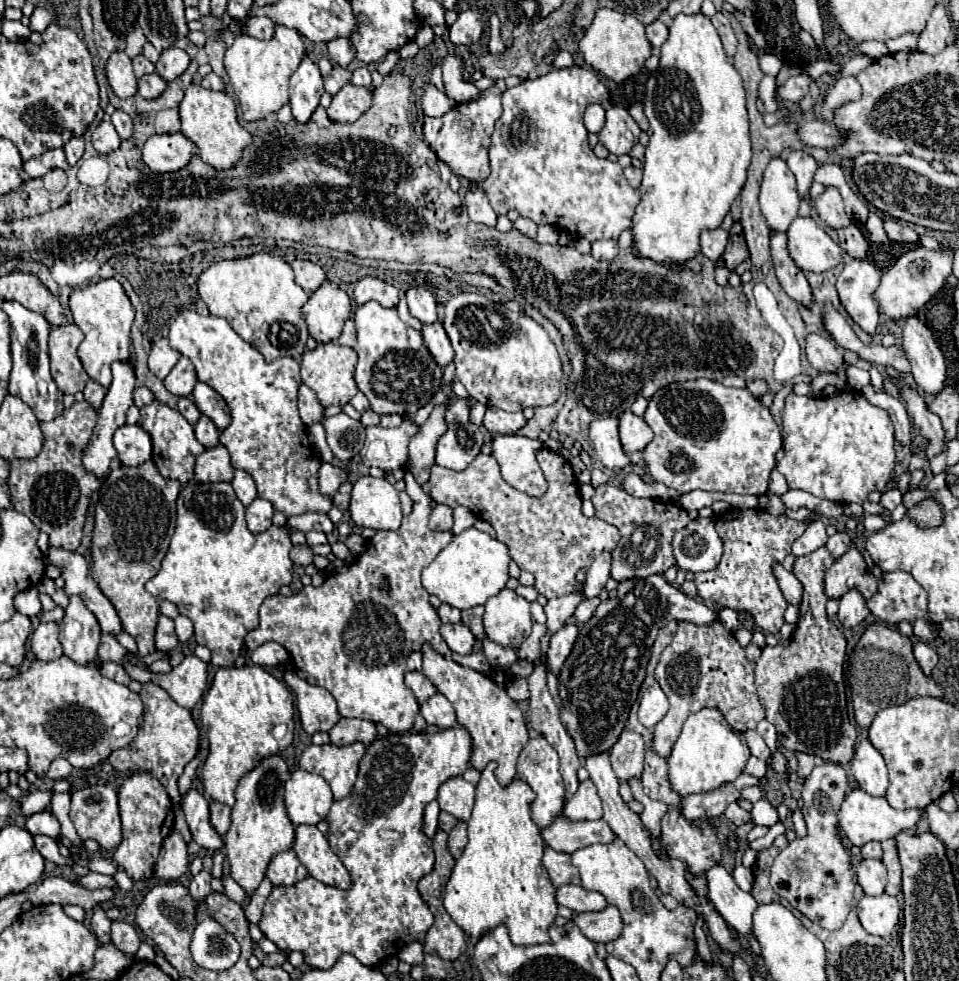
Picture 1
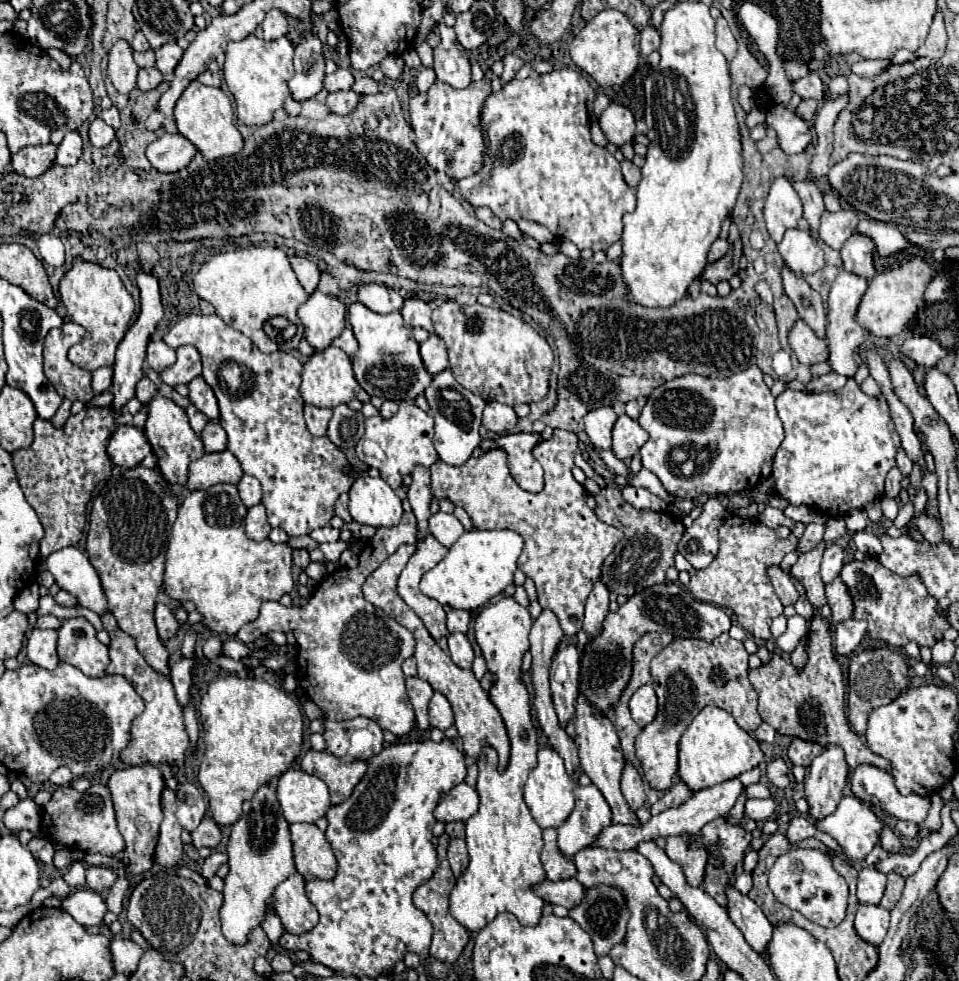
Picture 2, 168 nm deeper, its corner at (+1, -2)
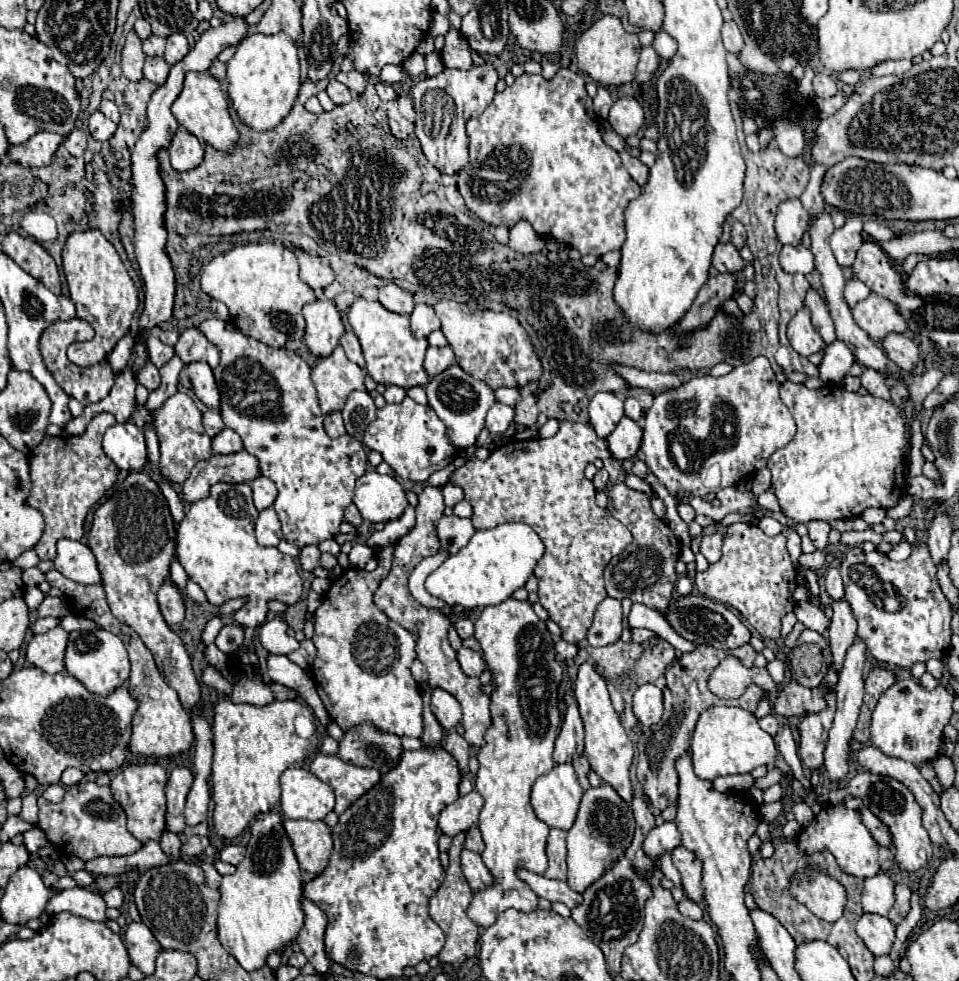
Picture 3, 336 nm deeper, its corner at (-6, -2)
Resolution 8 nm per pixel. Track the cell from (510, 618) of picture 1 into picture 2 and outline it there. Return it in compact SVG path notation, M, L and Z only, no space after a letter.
M501 597L489 603L489 607L483 607L483 611L477 615L475 621L475 639L483 651L483 657L487 661L487 667L491 673L497 675L495 685L491 687L489 695L495 707L499 709L503 721L507 723L507 731L511 737L511 761L509 767L499 773L497 771L497 751L491 747L483 747L481 757L479 757L479 777L477 777L477 793L479 793L479 811L465 821L467 827L467 851L469 851L469 865L463 869L463 873L457 877L457 883L449 895L449 913L467 929L467 931L481 931L487 923L495 919L499 913L511 913L523 923L525 927L535 927L543 915L543 905L545 901L535 895L533 887L545 881L545 869L539 861L539 851L543 847L541 839L541 827L535 823L529 807L523 801L523 785L527 781L527 773L531 767L537 763L537 725L531 717L531 705L529 705L529 695L525 685L521 683L521 659L523 653L529 649L529 629L533 625L533 619L525 607L521 607L513 597Z

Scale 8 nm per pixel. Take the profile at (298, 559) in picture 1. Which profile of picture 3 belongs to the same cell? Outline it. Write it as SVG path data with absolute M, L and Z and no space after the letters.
M308 545L300 551L300 563L304 571L314 571L320 565L320 551L316 545Z

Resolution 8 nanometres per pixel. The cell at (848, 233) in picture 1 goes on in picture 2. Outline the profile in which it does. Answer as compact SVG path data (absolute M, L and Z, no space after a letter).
M861 233L851 235L851 239L847 239L847 243L841 249L843 267L855 275L871 279L875 273L873 249L875 249L875 245L869 237L865 237Z

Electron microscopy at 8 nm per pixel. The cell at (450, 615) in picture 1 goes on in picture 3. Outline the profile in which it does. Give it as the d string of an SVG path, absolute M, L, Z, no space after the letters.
M458 619L454 623L454 627L456 627L456 633L460 639L468 639L474 635L474 621L472 619Z

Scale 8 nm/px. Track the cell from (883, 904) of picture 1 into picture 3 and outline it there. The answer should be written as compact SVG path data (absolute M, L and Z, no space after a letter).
M864 913L856 923L856 933L864 945L874 953L874 957L888 955L894 945L896 925L888 917Z

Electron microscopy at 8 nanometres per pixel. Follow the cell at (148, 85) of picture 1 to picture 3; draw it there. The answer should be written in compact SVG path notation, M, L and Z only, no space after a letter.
M146 57L144 77L150 79L152 83L162 85L166 81L166 77L168 77L168 71L170 71L170 65L162 57Z

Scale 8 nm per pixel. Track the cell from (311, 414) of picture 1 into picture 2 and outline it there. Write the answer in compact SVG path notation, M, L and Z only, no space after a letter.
M303 405L303 417L307 423L307 429L311 435L325 435L327 423L331 419L331 409L323 409L323 407L315 407L315 405Z

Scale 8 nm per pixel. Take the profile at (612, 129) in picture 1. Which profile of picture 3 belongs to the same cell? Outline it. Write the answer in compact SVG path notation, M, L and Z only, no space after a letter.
M618 99L610 109L608 121L618 135L636 135L636 131L644 125L644 111L636 99Z

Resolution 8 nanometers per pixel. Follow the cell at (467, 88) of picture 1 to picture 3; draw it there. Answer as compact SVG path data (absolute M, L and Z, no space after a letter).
M448 31L446 45L440 55L442 55L444 67L456 67L456 69L470 69L472 67L470 47L466 43L466 37L460 31Z

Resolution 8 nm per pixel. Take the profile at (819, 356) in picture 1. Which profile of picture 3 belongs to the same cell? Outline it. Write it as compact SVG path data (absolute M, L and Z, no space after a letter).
M802 307L788 323L788 329L786 329L786 335L788 335L788 341L792 345L792 349L804 357L824 349L824 341L822 337L818 335L818 331L812 327L810 323L810 311L806 311L806 307Z

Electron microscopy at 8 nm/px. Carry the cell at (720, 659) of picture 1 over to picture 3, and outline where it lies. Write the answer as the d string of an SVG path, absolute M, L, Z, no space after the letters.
M698 645L692 653L680 655L672 663L670 671L666 673L664 715L662 715L658 725L650 727L648 733L642 733L642 737L638 741L640 757L638 757L638 767L636 767L642 791L658 811L664 811L670 803L676 803L676 799L678 799L678 773L674 769L674 761L684 751L690 749L690 737L692 737L694 725L696 725L698 717L702 715L702 711L706 711L712 705L732 705L732 707L742 707L742 709L748 709L748 711L756 711L758 699L764 695L764 691L758 685L748 685L748 689L736 699L720 699L714 693L710 693L708 677L718 667L718 663L722 659L726 659L728 655L738 657L742 661L742 665L750 669L752 663L754 663L756 651L752 649L752 645L742 645L742 647L732 649L732 651L718 651L710 645Z

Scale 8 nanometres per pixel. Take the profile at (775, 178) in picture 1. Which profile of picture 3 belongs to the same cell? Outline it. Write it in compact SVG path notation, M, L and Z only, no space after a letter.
M788 199L780 203L776 215L776 235L782 245L800 245L806 233L810 215L802 207L800 199Z

